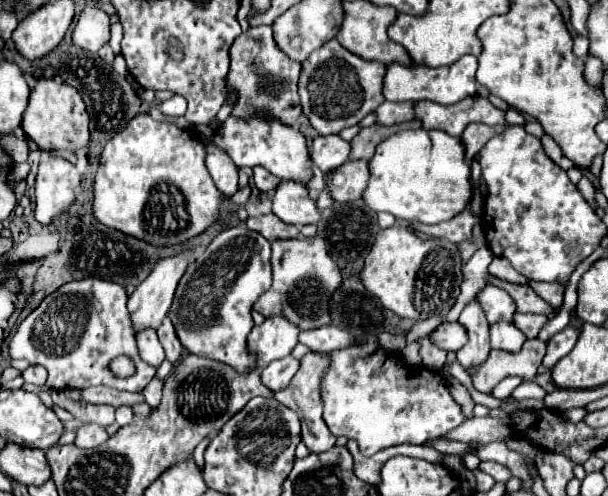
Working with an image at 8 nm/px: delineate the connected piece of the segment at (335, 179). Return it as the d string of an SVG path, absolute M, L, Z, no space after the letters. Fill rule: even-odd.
M346 162L332 174L328 174L328 190L336 202L352 202L362 198L368 186L368 162Z

